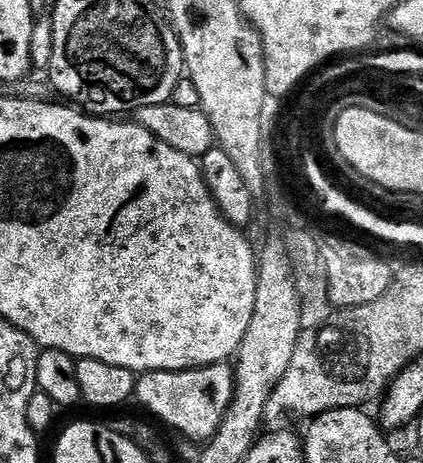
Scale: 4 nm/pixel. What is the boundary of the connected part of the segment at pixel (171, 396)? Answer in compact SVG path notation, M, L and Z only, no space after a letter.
M219 362L197 370L154 370L150 374L139 375L134 398L170 429L203 444L218 432L222 416L226 416L226 408L230 408L235 387L233 367Z

